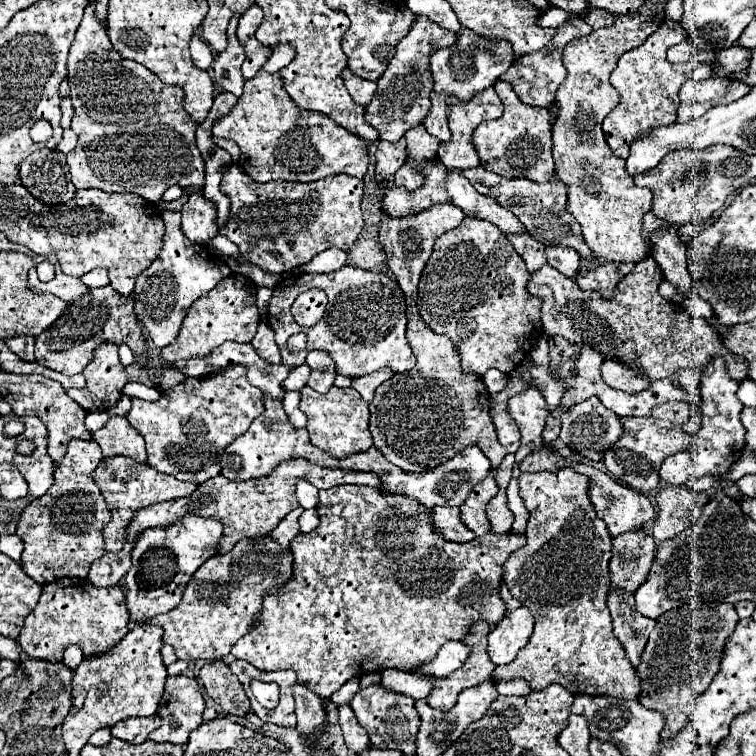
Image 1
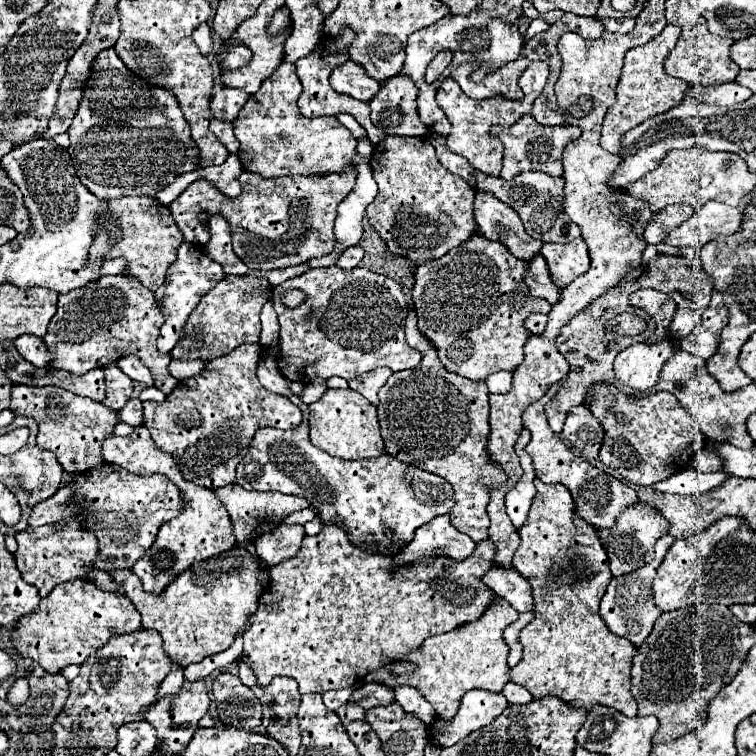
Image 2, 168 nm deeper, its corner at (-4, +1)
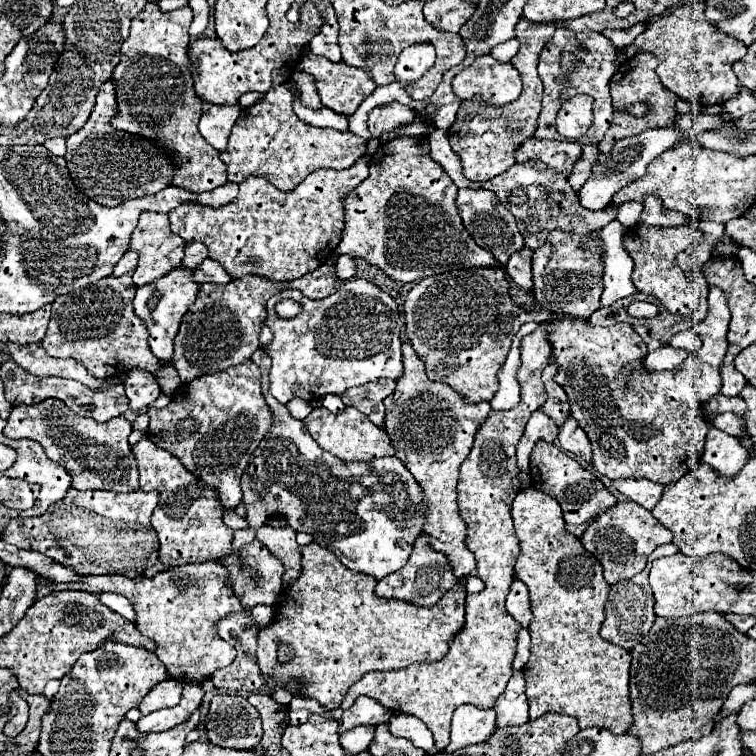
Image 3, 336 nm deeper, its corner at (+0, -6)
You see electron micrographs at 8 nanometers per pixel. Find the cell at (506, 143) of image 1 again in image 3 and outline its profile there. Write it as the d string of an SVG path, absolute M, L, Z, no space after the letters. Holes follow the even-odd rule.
M531 137L517 149L515 157L519 163L529 161L529 159L541 159L545 165L549 165L551 169L555 169L557 173L567 177L575 165L575 161L579 161L581 153L583 153L583 147L577 141L575 143L555 141L555 139L539 141L539 139Z

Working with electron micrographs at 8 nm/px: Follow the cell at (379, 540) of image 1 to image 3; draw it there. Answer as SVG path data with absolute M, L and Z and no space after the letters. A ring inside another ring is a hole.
M311 543L311 545L303 547L301 553L303 553L303 573L301 573L301 577L293 583L293 587L289 587L289 589L285 591L285 595L281 595L281 603L277 605L277 615L275 615L273 623L271 623L269 627L263 627L261 633L259 633L257 663L259 663L259 667L261 667L261 671L267 675L267 689L273 689L277 683L283 683L293 695L315 699L315 701L319 701L325 709L333 711L333 709L339 709L339 707L341 707L347 689L349 689L355 681L359 681L365 673L369 673L369 671L389 671L389 669L401 669L401 667L407 667L407 665L413 665L413 663L433 663L433 661L443 659L443 655L447 655L447 651L449 651L451 641L457 637L459 629L461 629L463 623L465 623L465 591L463 591L461 585L455 585L453 589L449 589L449 591L441 597L441 601L439 601L437 605L433 605L433 607L415 607L415 605L407 603L407 601L387 601L387 599L377 597L377 595L375 595L375 583L377 583L375 579L371 579L371 577L365 575L365 573L355 573L355 571L345 569L345 567L341 565L341 561L339 561L331 551L327 551L325 547L321 547L321 545L317 545L317 543ZM279 641L291 645L291 647L295 649L295 653L297 653L295 659L293 659L291 663L287 663L287 665L281 665L281 663L277 661L277 645L279 645Z

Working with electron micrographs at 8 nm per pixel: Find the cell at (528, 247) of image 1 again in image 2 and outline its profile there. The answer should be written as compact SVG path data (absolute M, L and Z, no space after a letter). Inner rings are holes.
M477 192L475 196L475 222L479 232L491 240L503 242L515 258L529 262L533 256L541 252L541 242L533 240L525 228L521 218L513 208L499 202L493 194Z

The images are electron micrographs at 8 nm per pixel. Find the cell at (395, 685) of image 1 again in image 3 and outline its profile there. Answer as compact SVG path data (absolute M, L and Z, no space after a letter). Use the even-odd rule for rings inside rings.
M393 715L389 721L389 731L395 737L405 737L411 743L415 743L415 747L427 751L427 753L435 753L435 745L433 745L433 735L427 729L427 725L421 719L413 719L409 715Z

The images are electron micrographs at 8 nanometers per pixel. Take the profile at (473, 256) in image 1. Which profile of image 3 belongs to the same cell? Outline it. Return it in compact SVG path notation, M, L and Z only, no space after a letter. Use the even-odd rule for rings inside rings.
M471 269L453 271L449 275L435 275L419 281L405 299L405 331L417 357L425 363L427 377L453 387L467 403L489 401L497 391L497 373L507 359L511 341L519 327L527 321L547 321L549 311L533 309L523 311L509 297L509 285L503 269Z

